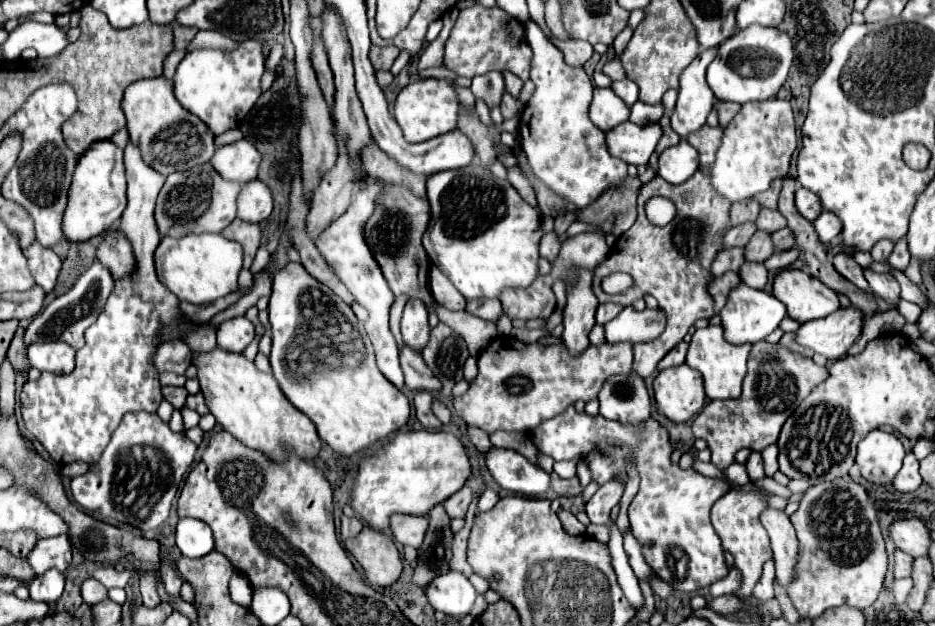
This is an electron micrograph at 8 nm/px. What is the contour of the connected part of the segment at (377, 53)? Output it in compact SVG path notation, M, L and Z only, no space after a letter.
M371 44L371 48L369 48L369 60L371 60L375 70L379 70L379 68L389 70L393 60L397 58L397 54L399 54L399 50L395 46L375 46L375 44Z

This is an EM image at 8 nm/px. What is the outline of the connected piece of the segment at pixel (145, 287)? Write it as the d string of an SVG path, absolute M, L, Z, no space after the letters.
M133 142L125 148L125 168L129 204L121 216L121 224L123 232L127 232L127 240L133 244L139 272L135 272L131 280L115 284L103 312L85 332L85 346L77 352L75 370L67 376L41 374L39 380L25 382L21 392L25 430L43 444L55 462L59 460L63 464L77 460L93 464L127 412L157 410L163 396L159 374L151 368L155 332L161 326L181 322L177 296L157 280L153 264L153 252L161 240L153 210L165 176L145 164L139 146Z

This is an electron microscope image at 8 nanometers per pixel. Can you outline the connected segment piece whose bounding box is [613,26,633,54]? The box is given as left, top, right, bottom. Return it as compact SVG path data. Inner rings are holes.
M625 26L625 30L615 38L615 44L613 44L613 48L615 48L615 52L617 52L617 54L621 54L623 46L627 46L627 44L629 44L631 36L633 36L633 28L631 28L631 26Z

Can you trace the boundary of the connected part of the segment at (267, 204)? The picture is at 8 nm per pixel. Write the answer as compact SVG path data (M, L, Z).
M251 180L243 186L239 194L237 216L247 222L261 222L273 212L271 188L261 180Z

